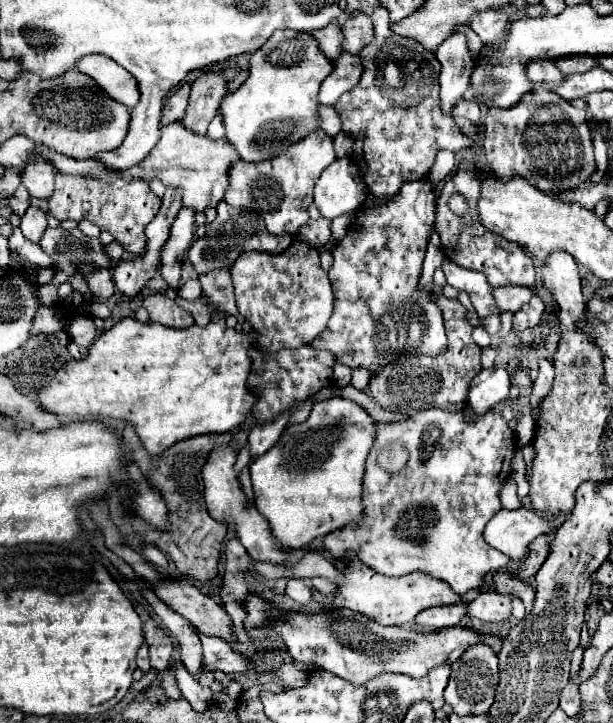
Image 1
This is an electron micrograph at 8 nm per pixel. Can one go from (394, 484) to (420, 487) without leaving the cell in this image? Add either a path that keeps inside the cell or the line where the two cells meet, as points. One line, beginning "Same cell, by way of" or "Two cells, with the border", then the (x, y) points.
Same cell, by way of (407, 480)

